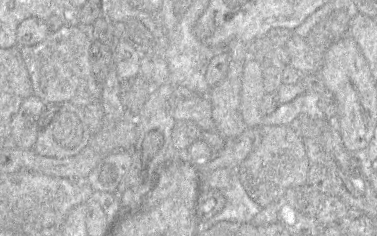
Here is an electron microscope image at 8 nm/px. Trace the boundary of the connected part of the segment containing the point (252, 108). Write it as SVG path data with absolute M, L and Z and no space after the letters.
M254 58L246 61L241 85L240 109L247 128L261 126L260 105L265 95L262 78L262 66Z

